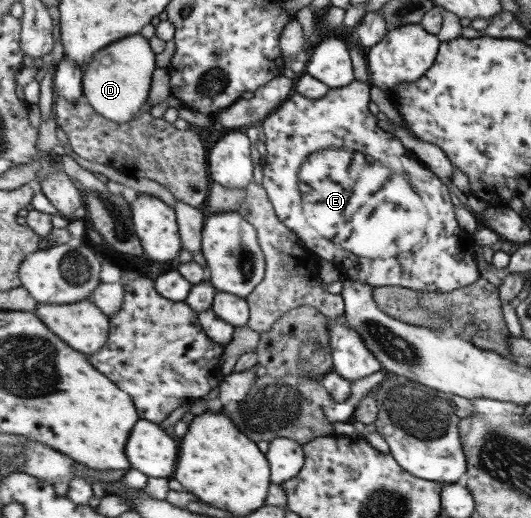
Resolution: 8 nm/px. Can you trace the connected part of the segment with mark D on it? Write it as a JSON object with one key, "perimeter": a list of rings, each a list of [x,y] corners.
{"perimeter":[[[140,34],[126,36],[101,51],[94,52],[81,72],[81,91],[86,103],[106,120],[125,123],[134,119],[140,114],[140,107],[148,98],[152,74],[157,68],[154,59],[149,42]]]}

